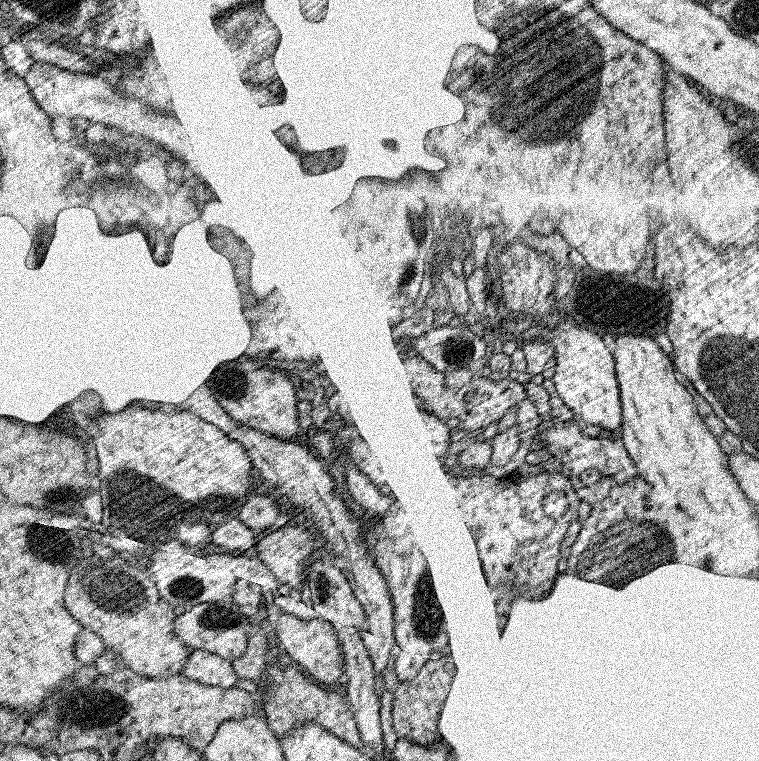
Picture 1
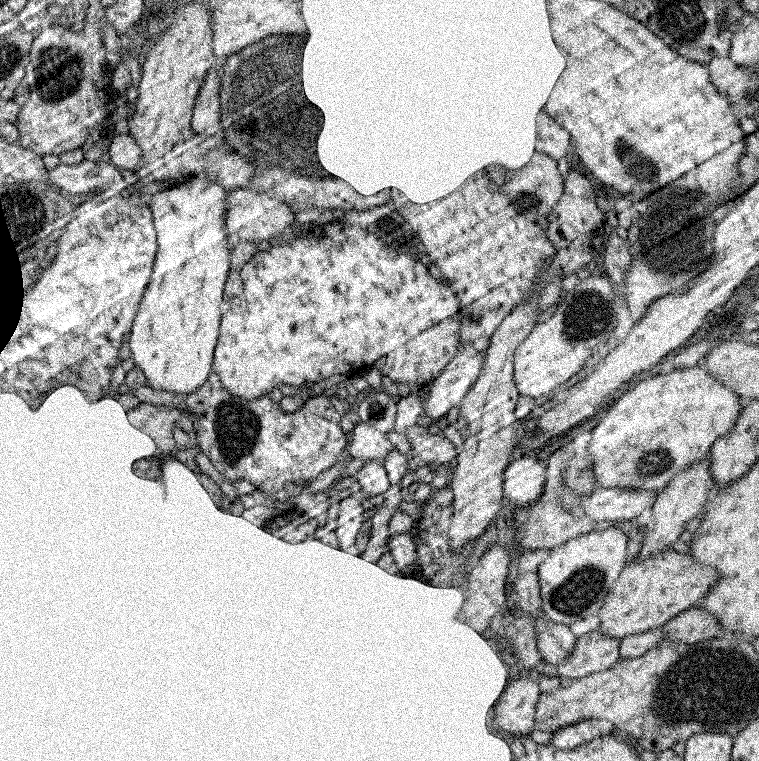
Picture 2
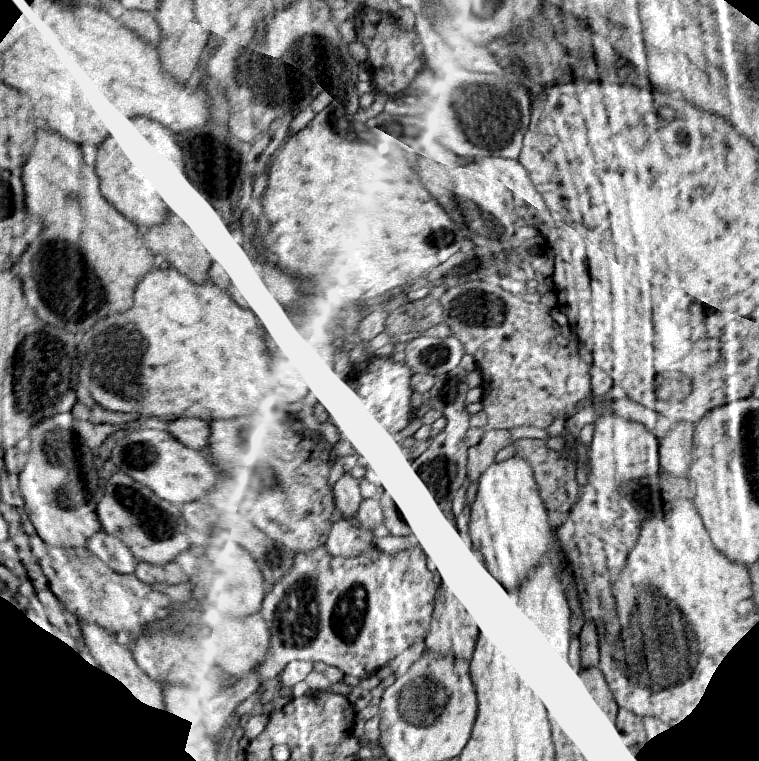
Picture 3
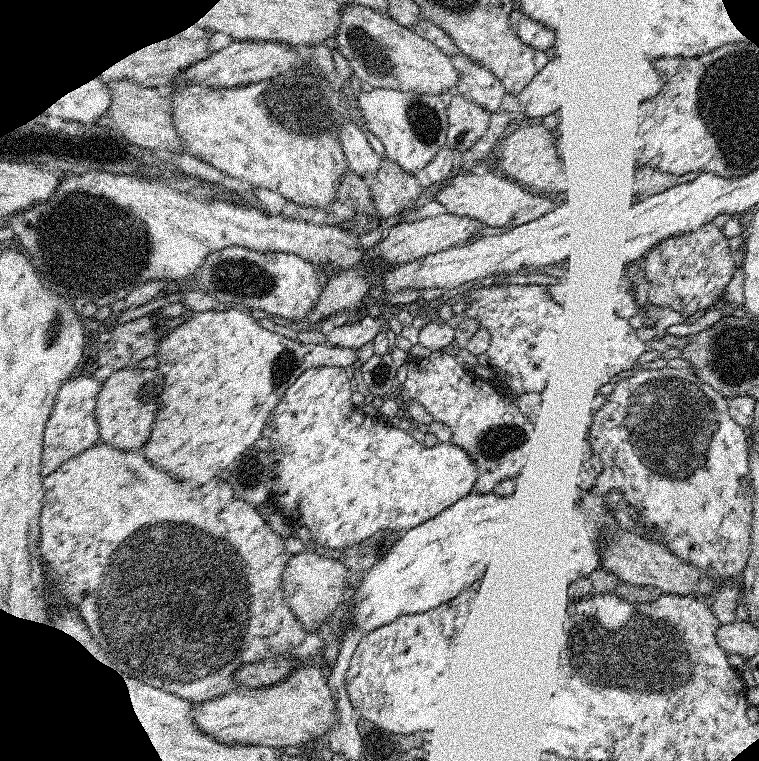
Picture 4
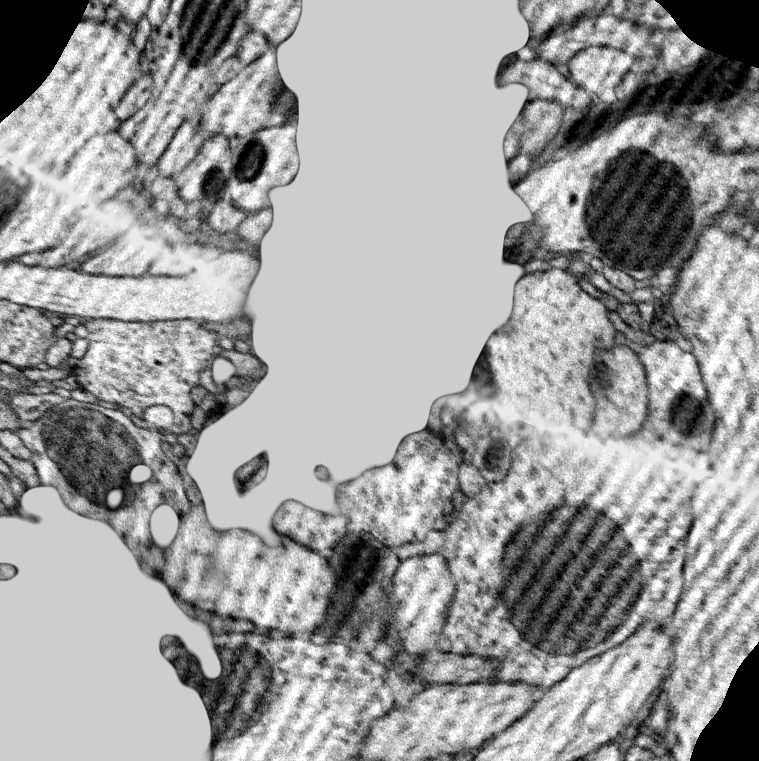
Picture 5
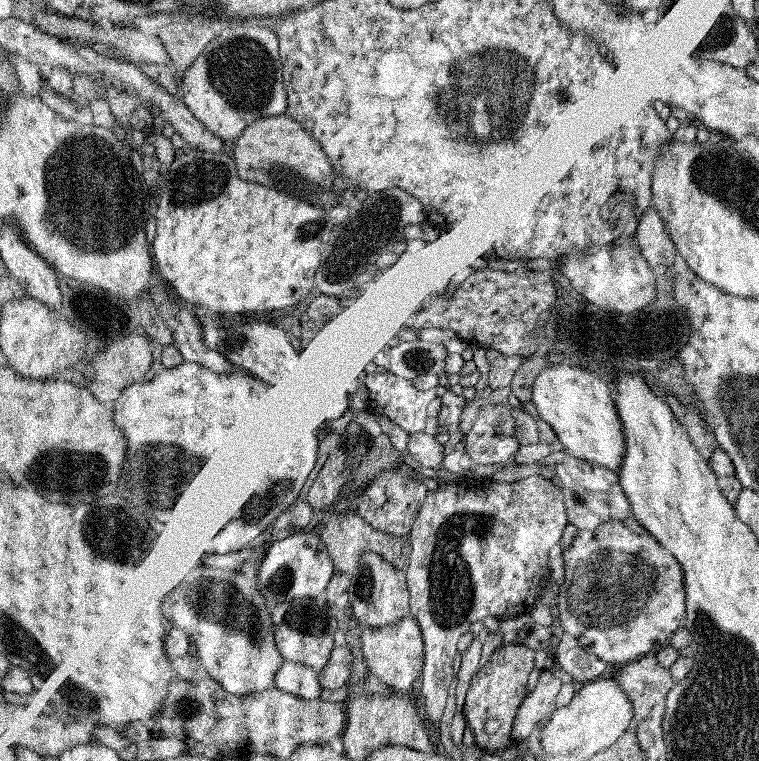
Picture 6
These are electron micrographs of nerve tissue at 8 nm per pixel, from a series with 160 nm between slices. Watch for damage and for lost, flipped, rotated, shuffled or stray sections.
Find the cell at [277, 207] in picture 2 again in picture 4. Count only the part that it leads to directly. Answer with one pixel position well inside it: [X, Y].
[316, 589]

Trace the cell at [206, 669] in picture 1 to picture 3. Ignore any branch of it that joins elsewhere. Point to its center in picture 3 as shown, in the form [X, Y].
[108, 549]

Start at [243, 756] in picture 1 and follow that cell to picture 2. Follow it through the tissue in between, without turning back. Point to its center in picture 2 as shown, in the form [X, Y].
[515, 714]

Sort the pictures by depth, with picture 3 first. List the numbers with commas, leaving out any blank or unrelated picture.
3, 6, 1, 5, 4, 2

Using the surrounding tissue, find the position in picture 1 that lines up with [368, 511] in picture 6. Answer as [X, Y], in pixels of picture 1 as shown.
[336, 535]

